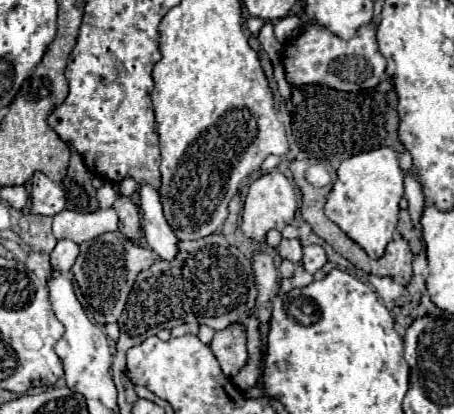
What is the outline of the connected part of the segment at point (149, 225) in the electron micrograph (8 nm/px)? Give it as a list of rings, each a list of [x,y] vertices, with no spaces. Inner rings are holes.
[[[148,184],[140,186],[140,214],[142,214],[142,232],[148,242],[148,246],[162,258],[162,260],[172,260],[178,252],[176,242],[178,238],[174,236],[172,228],[168,226],[164,214],[162,214],[162,204],[158,190],[154,190]]]

